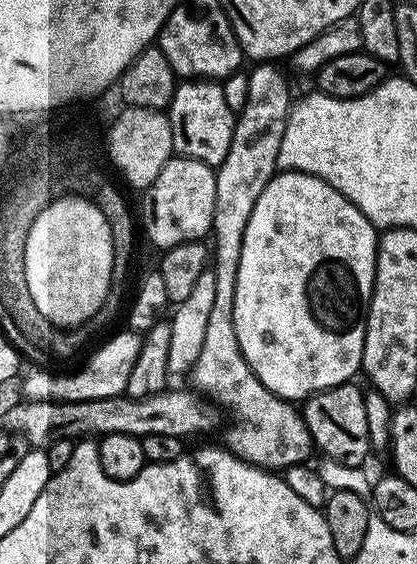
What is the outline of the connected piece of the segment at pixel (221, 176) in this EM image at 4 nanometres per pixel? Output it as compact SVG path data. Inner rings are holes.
M260 62L255 65L256 69L247 73L247 102L236 116L230 150L215 169L216 197L210 233L211 239L216 239L210 264L214 269L214 306L210 309L210 322L206 322L202 354L198 354L198 362L194 362L190 373L190 379L196 383L193 384L195 391L226 412L228 408L232 415L232 425L225 430L223 440L228 451L257 468L269 470L303 464L314 452L312 435L301 409L262 386L238 346L238 334L234 334L234 286L238 282L238 262L242 262L246 222L250 222L250 214L254 214L254 202L258 202L262 190L266 190L278 171L278 150L294 103L294 95L288 89L288 76L280 66L276 62Z

